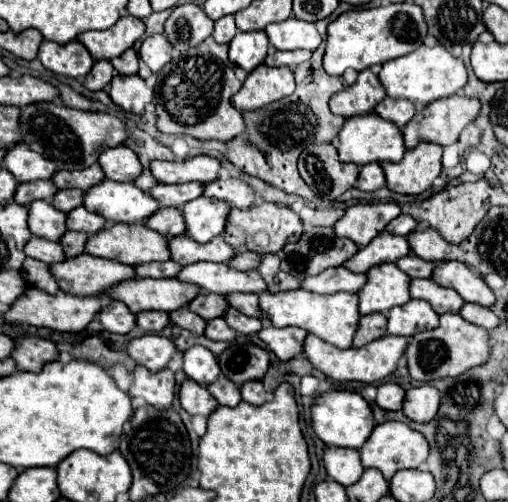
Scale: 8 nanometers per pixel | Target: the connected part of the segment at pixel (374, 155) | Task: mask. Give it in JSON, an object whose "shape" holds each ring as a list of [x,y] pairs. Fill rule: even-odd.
{"shape":[[[368,113],[368,115],[356,115],[352,119],[346,119],[340,133],[338,133],[340,145],[338,145],[338,155],[340,161],[344,163],[356,163],[356,165],[366,165],[366,163],[384,163],[384,161],[392,161],[398,163],[402,161],[406,147],[404,147],[404,139],[402,139],[402,131],[392,125],[390,121],[384,121],[382,117],[376,117],[376,113]]]}

